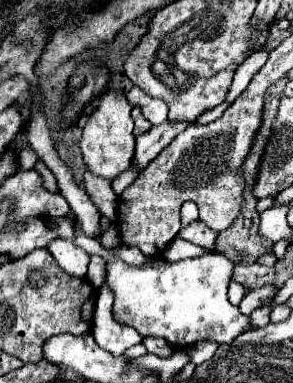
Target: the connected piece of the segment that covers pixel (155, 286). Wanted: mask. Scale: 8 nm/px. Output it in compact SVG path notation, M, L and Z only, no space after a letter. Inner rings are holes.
M207 253L203 257L185 259L177 263L157 261L145 267L127 267L121 259L109 259L107 261L107 283L115 293L113 317L115 321L123 325L135 327L141 333L141 337L149 337L149 335L161 337L177 349L187 349L195 345L197 341L213 341L217 345L233 343L237 335L257 329L257 327L251 323L249 315L243 315L239 307L229 303L227 285L229 285L231 275L233 275L233 263L221 253Z

